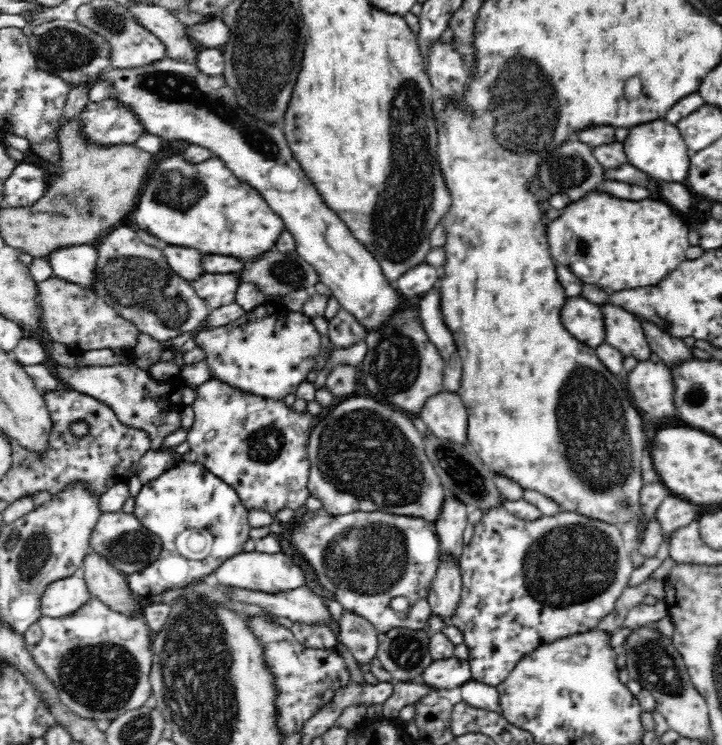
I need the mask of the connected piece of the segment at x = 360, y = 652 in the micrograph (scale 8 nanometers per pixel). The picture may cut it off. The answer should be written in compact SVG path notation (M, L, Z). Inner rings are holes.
M343 610L339 626L339 639L354 656L357 664L369 664L377 656L379 647L377 631L374 626L358 614Z

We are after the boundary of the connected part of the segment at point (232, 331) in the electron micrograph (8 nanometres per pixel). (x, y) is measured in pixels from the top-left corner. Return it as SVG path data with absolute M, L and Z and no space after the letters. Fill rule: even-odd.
M264 304L260 308L247 311L241 318L224 326L204 328L198 332L194 340L196 345L204 348L210 376L244 392L272 399L283 399L287 394L295 392L298 385L306 380L308 372L314 368L316 358L321 352L321 334L311 323L310 318L302 312L294 313L276 309L272 304Z

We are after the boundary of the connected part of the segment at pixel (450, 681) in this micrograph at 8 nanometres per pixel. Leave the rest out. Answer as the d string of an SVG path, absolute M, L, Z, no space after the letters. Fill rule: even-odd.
M452 657L433 660L432 664L422 671L419 681L439 691L462 687L465 682L472 679L469 662L466 659Z

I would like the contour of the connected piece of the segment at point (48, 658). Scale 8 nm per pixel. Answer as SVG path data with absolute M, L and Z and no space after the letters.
M91 595L88 603L80 606L72 615L61 618L42 616L38 624L43 636L38 644L30 647L30 653L36 666L46 673L48 681L52 681L60 701L70 709L70 712L78 714L83 719L99 721L106 718L113 721L125 712L144 706L153 694L149 681L152 666L152 654L149 648L155 632L146 627L142 616L128 619Z

